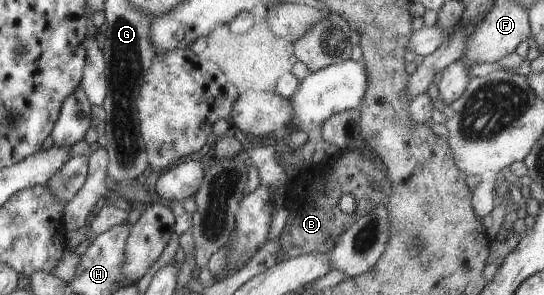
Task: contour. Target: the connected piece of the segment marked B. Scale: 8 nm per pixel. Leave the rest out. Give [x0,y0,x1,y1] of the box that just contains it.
[275,143,387,262]

